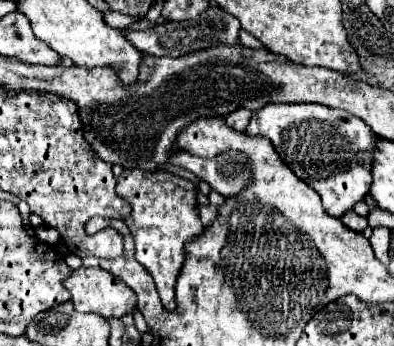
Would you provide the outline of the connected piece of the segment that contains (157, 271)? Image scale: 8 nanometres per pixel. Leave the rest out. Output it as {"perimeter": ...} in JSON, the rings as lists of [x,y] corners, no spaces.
{"perimeter":[[[124,169],[116,183],[116,193],[132,205],[132,213],[124,221],[136,241],[136,259],[154,277],[160,299],[168,311],[176,307],[174,287],[186,261],[186,245],[204,231],[196,191],[198,185],[194,181],[168,171]]]}

